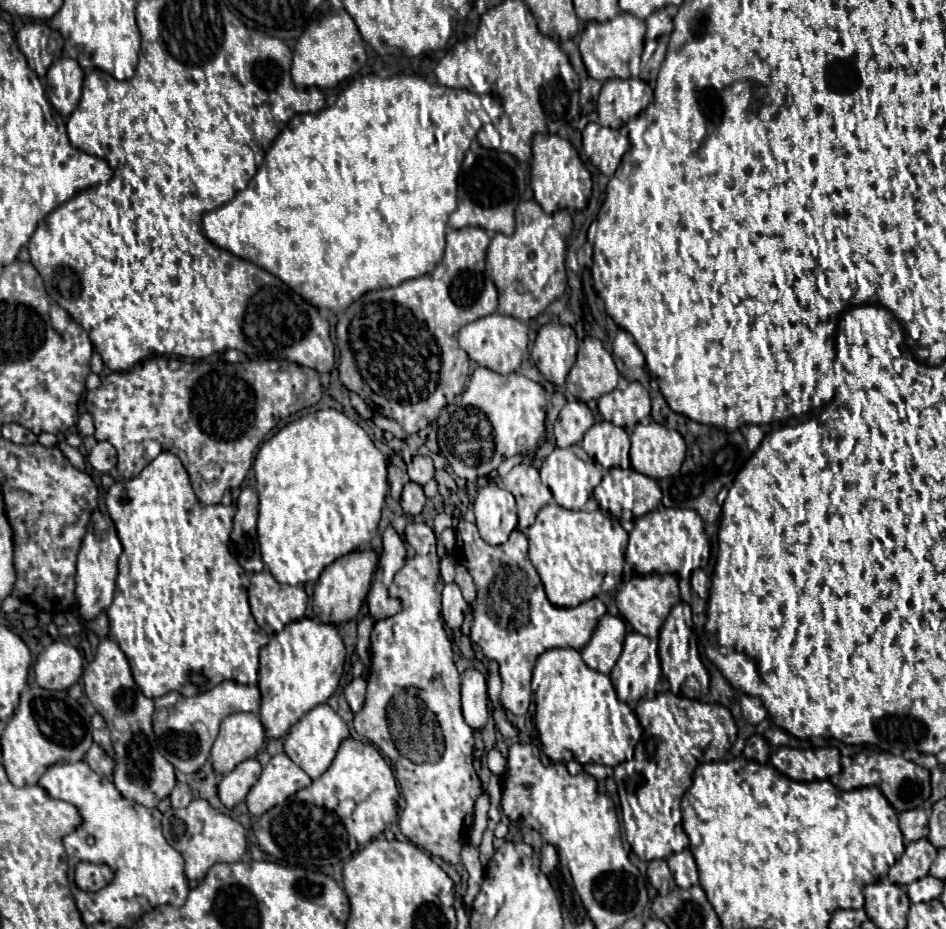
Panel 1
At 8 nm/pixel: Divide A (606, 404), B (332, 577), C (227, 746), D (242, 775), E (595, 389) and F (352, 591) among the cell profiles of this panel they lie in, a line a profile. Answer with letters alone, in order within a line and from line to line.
A
B F
C
D
E

